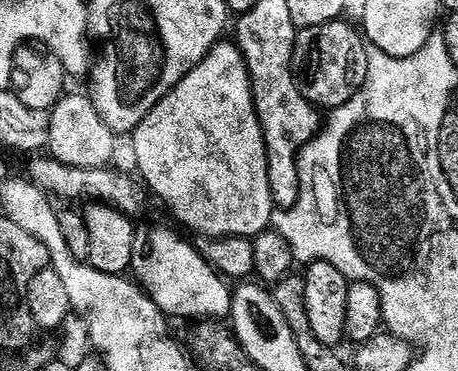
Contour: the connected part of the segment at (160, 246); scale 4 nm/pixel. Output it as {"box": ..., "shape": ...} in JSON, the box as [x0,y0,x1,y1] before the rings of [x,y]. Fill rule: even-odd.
{"box":[133,223,233,321],"shape":[[[145,223],[136,228],[133,237],[133,266],[137,271],[135,279],[143,288],[146,295],[155,301],[155,305],[165,312],[166,316],[177,319],[213,319],[209,321],[221,321],[221,318],[232,312],[233,297],[228,282],[218,272],[213,270],[211,264],[205,260],[196,246],[192,247],[185,239],[180,239],[169,227],[160,227],[157,223]]]}

